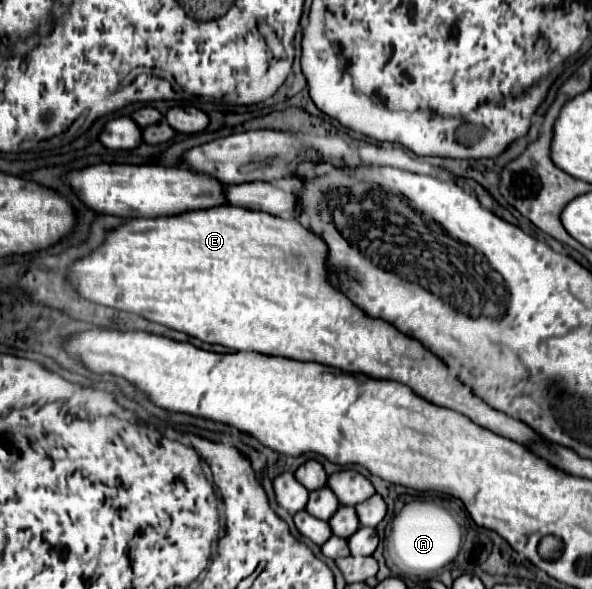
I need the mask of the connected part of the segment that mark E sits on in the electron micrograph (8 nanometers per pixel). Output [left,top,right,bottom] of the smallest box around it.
[68,205,544,447]

